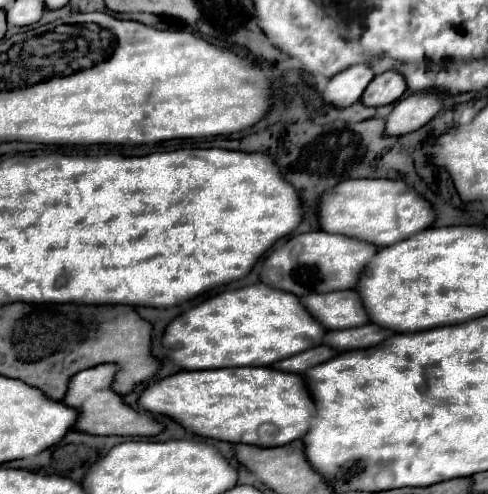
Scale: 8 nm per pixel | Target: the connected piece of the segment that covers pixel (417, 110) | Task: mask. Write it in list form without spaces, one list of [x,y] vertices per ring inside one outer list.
[[[408,94],[400,100],[390,116],[386,118],[384,134],[402,136],[422,128],[426,122],[434,118],[434,114],[442,108],[440,94]]]

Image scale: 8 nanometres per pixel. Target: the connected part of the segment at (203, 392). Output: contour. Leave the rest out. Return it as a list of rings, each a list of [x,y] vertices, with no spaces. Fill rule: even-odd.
[[[230,368],[166,376],[144,388],[138,406],[146,412],[168,416],[186,432],[202,438],[272,448],[290,444],[306,434],[314,402],[310,402],[310,394],[306,394],[298,374],[282,374],[274,368]]]

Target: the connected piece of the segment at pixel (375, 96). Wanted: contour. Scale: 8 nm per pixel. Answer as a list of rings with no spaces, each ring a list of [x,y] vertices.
[[[384,72],[368,84],[360,102],[364,106],[378,108],[378,106],[386,106],[386,104],[396,102],[404,92],[406,92],[404,78],[398,72]]]

